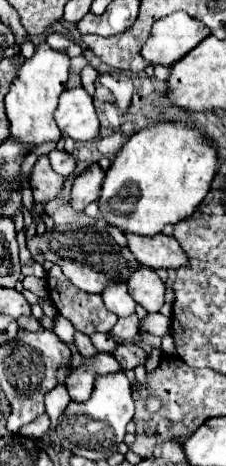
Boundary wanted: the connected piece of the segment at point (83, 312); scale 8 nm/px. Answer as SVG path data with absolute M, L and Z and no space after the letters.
M57 265L49 269L47 283L49 283L49 297L55 309L63 317L67 317L77 331L85 335L91 335L95 331L109 333L117 323L115 313L111 313L105 307L99 295L75 289L75 285L71 285L71 281L61 273Z

